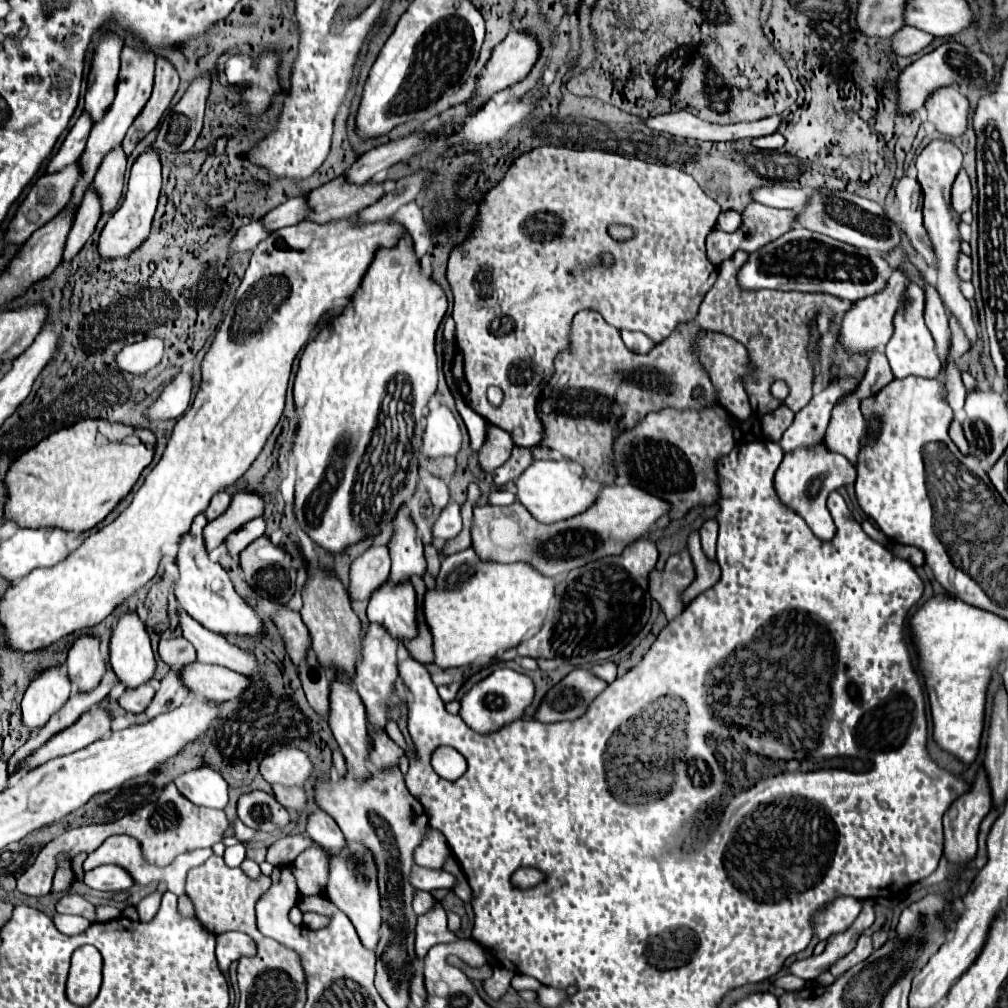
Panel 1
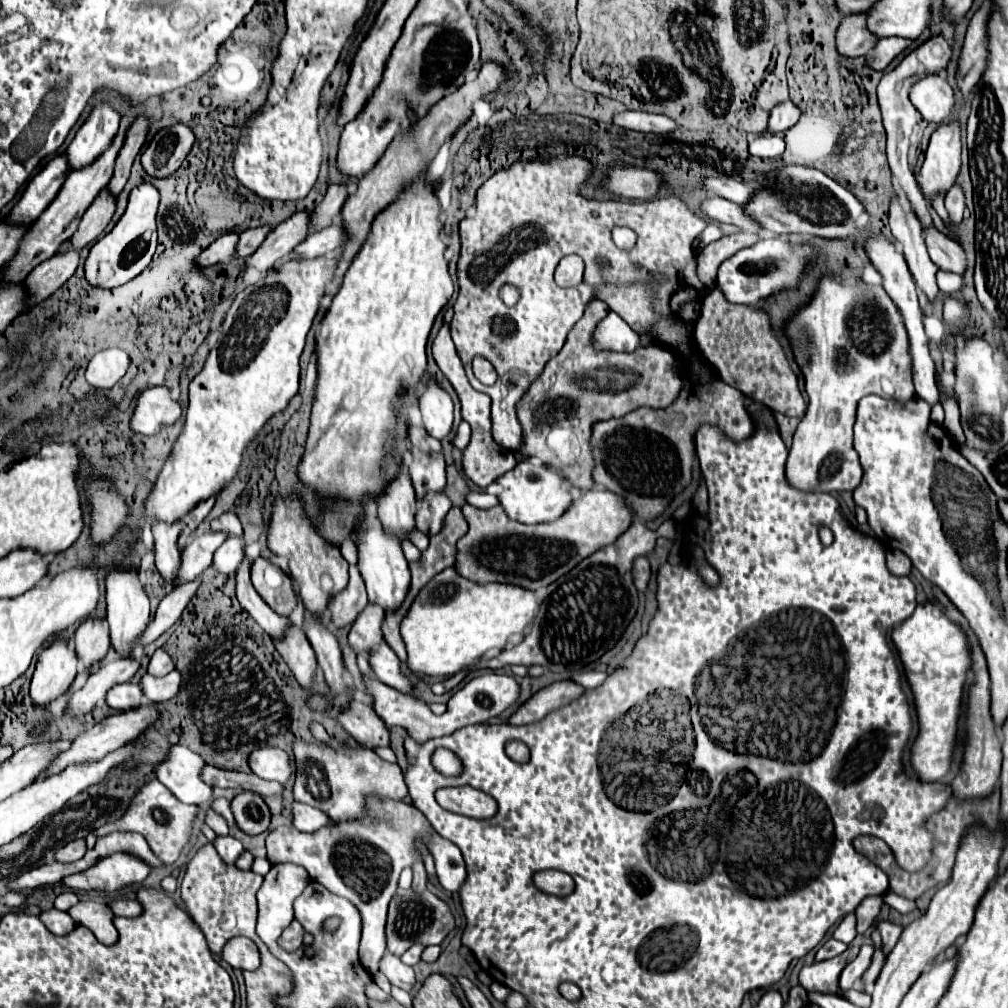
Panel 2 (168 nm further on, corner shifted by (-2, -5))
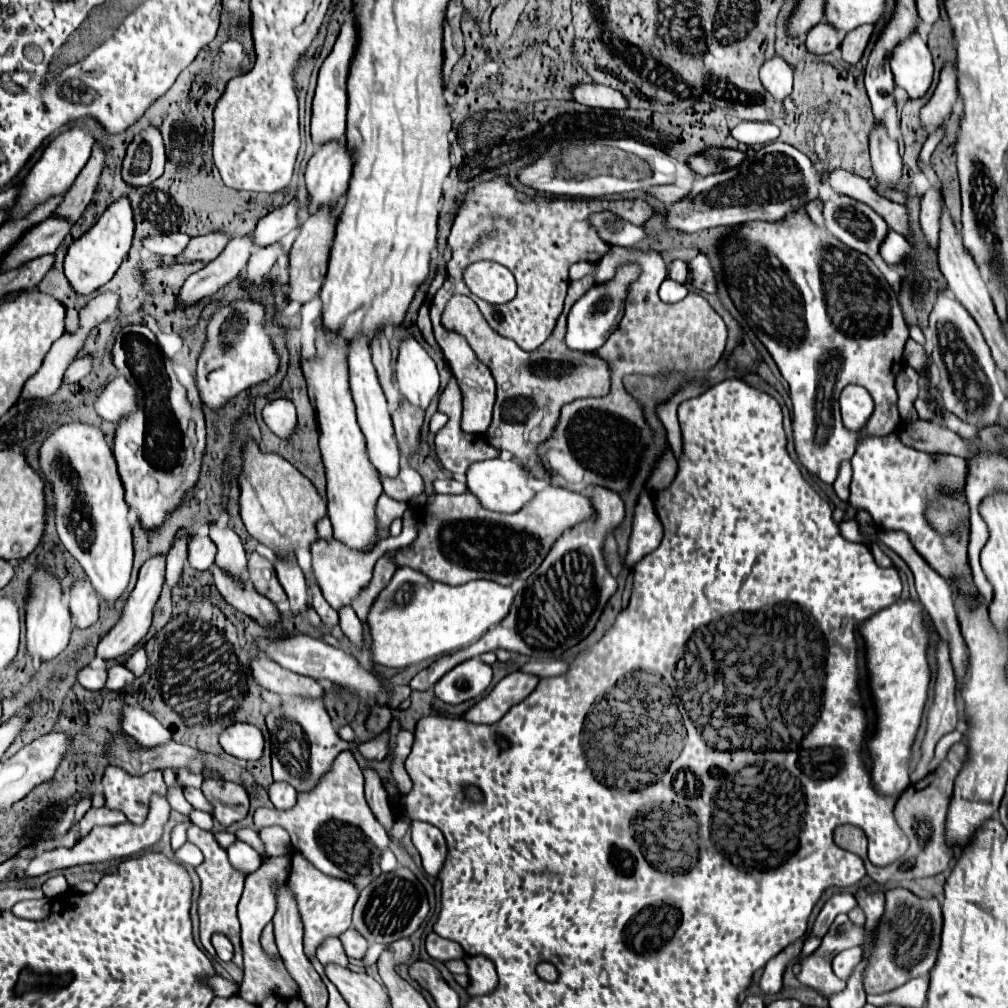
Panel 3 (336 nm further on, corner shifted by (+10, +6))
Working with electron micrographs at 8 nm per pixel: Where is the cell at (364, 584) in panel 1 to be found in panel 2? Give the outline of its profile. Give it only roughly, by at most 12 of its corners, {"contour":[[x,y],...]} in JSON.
{"contour":[[350,565],[346,589],[332,595],[328,609],[342,629],[368,603],[360,571]]}

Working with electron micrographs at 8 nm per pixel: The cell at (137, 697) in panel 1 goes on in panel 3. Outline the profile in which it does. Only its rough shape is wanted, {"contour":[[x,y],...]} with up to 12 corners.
{"contour":[[86,666],[78,682],[86,690],[106,688],[106,668]]}

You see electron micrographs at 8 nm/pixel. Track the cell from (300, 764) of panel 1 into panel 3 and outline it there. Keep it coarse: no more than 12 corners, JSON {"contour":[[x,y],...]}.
{"contour":[[234,724],[222,748],[240,760],[260,760],[264,736],[252,724]]}

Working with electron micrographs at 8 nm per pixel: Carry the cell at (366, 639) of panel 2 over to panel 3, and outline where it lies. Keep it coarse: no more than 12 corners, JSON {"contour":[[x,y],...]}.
{"contour":[[338,540],[312,546],[312,568],[326,602],[350,606],[372,578],[382,542],[352,552]]}

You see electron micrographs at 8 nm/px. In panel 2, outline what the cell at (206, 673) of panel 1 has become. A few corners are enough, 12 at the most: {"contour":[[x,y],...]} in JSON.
{"contour":[[144,673],[140,687],[148,701],[160,703],[178,695],[182,675]]}

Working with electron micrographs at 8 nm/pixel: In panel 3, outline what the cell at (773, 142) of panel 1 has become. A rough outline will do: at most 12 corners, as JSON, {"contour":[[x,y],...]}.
{"contour":[[740,122],[732,136],[746,146],[774,142],[772,122]]}

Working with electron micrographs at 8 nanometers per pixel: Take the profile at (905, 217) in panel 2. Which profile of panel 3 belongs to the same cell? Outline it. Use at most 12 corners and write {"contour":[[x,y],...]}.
{"contour":[[884,126],[870,134],[878,188],[896,190],[902,178],[898,144]]}

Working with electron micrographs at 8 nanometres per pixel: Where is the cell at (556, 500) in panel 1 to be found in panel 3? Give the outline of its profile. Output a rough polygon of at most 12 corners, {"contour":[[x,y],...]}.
{"contour":[[518,460],[470,466],[468,490],[484,508],[514,514],[536,496]]}

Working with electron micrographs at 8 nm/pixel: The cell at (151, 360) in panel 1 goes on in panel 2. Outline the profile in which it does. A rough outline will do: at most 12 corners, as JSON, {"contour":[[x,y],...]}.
{"contour":[[122,349],[96,353],[86,381],[110,389],[122,379],[130,357]]}

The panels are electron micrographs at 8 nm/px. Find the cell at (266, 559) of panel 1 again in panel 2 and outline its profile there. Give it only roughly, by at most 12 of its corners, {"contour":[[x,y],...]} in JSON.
{"contour":[[258,557],[252,585],[278,615],[298,603],[290,577]]}

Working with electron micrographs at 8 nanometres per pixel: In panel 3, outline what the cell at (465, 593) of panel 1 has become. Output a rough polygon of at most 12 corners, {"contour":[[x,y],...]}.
{"contour":[[398,568],[368,614],[374,662],[466,648],[516,594]]}

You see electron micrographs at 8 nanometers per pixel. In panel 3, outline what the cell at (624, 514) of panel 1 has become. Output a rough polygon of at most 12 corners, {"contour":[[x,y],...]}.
{"contour":[[554,484],[516,514],[436,494],[398,566],[452,586],[526,580],[594,516]]}

